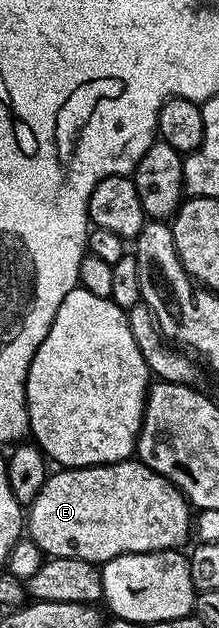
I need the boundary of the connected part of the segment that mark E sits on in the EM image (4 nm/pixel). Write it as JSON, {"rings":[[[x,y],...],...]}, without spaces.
{"rings":[[[139,458],[117,464],[99,464],[93,468],[60,468],[49,475],[38,490],[38,498],[26,512],[26,532],[49,557],[78,558],[97,566],[122,554],[166,552],[179,549],[190,540],[190,505],[169,480],[162,478]]]}

